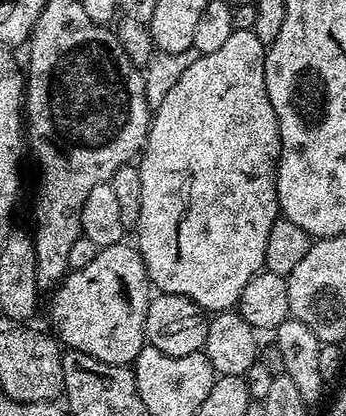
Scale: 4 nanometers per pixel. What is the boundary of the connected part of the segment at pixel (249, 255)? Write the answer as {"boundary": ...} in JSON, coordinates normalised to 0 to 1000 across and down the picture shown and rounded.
{"boundary":[[[679,70],[656,101],[621,127],[572,132],[564,156],[517,185],[517,197],[483,224],[471,252],[460,252],[436,276],[431,332],[402,375],[402,409],[413,435],[413,502],[402,512],[402,531],[390,548],[396,577],[390,591],[408,606],[419,644],[431,659],[431,678],[457,702],[483,709],[526,709],[564,724],[595,752],[624,752],[682,740],[691,714],[702,704],[702,685],[725,675],[746,651],[766,639],[772,603],[772,560],[783,541],[806,524],[801,495],[801,380],[812,373],[812,332],[806,300],[795,281],[795,262],[783,262],[783,233],[772,233],[772,195],[766,192],[769,106],[737,89],[728,70]]]}

